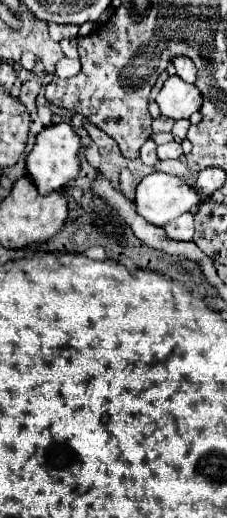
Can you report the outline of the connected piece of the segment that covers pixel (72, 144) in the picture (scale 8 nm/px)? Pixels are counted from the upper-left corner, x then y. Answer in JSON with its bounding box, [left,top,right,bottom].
[27,123,83,195]

